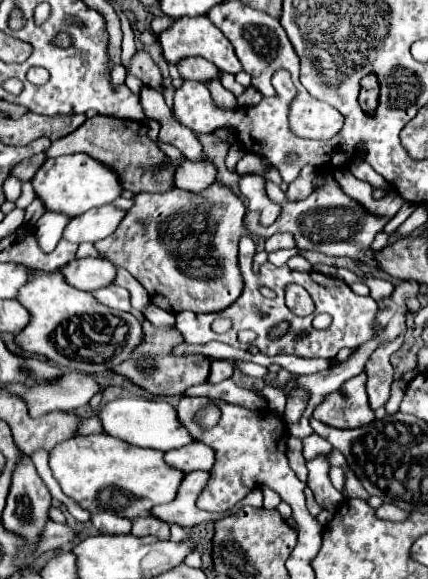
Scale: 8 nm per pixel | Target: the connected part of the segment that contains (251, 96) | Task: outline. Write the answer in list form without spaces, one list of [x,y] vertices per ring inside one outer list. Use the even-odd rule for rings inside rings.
[[[247,87],[245,93],[243,93],[241,97],[237,97],[237,103],[239,103],[241,107],[253,107],[253,105],[257,105],[261,99],[263,99],[263,95],[261,95],[255,87]]]

